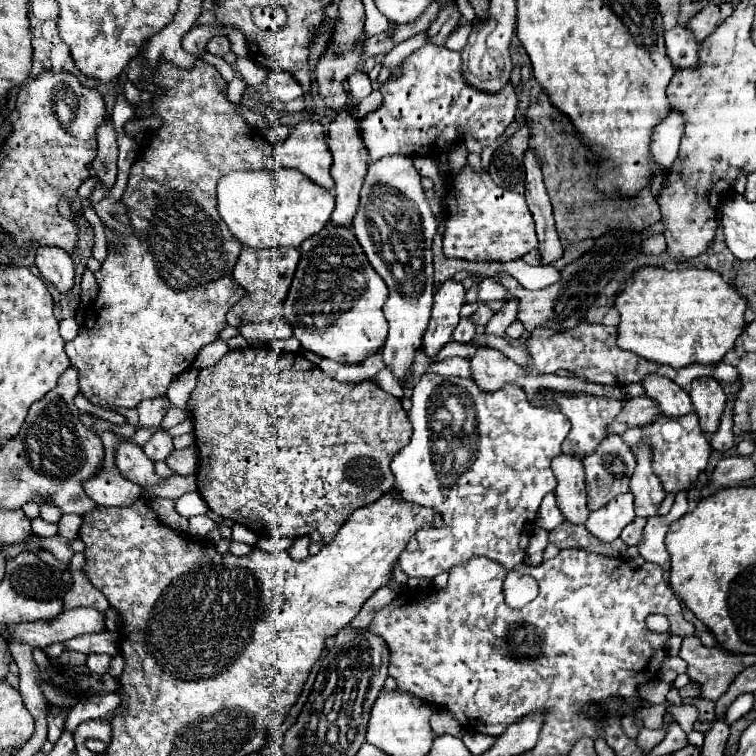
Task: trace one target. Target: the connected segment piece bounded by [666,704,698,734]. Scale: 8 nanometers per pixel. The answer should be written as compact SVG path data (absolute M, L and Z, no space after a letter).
M684 704L682 706L671 705L667 707L666 711L675 717L677 723L679 723L686 734L693 730L692 725L694 725L698 717L698 710L694 706L690 704Z

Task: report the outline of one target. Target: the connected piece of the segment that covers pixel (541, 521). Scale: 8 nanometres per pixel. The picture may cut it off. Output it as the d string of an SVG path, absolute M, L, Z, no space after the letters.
M549 493L543 501L541 501L541 507L539 507L539 515L535 519L535 523L545 529L545 531L553 531L555 527L559 527L563 523L563 515L557 507L557 499L555 499L555 493Z

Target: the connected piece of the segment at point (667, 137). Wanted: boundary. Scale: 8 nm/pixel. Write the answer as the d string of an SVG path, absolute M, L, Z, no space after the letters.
M671 111L667 119L655 127L655 133L651 139L651 153L653 153L653 159L663 169L669 169L673 165L683 137L683 129L685 129L683 115L679 115L679 111Z

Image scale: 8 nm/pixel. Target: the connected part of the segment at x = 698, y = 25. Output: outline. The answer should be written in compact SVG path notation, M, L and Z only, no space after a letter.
M721 3L717 7L705 7L703 11L699 11L699 15L691 17L685 27L695 35L697 43L703 43L705 37L709 37L731 13L733 13L731 3Z

